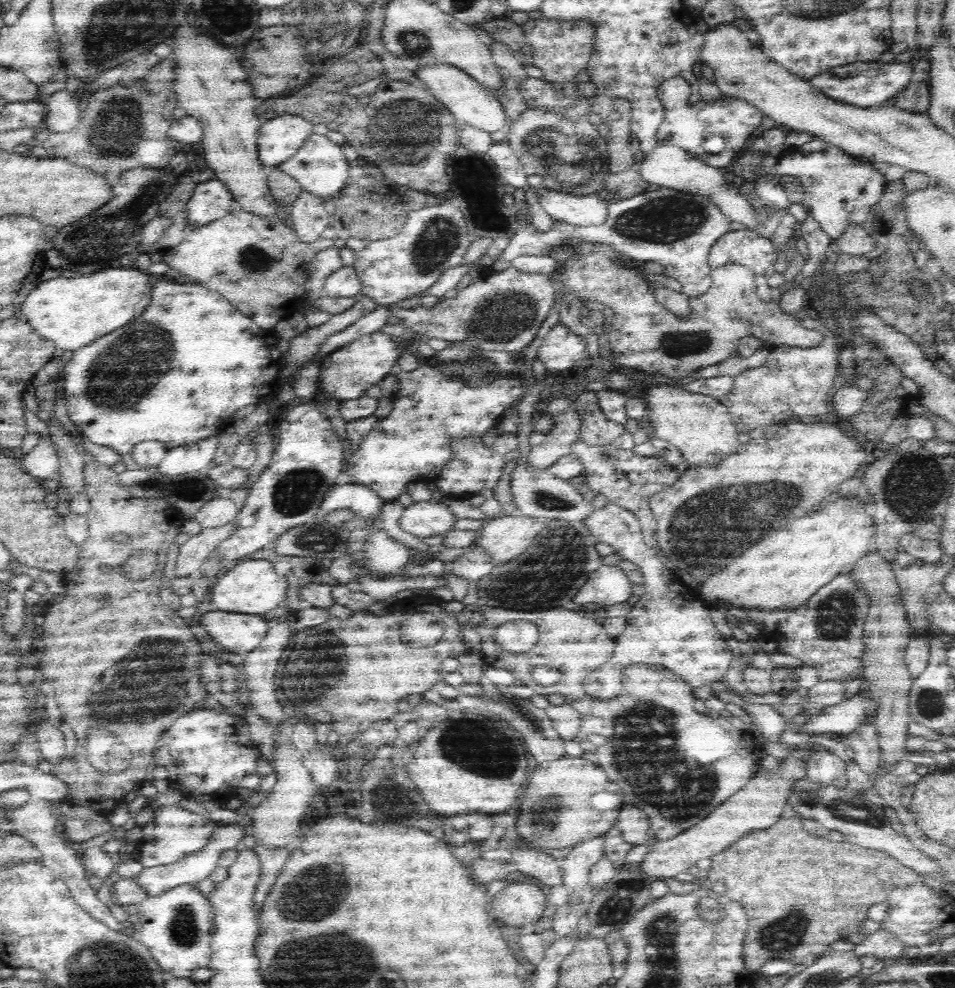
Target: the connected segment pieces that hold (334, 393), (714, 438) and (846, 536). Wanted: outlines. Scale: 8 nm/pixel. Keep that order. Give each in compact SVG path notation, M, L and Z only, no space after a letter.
M384 332L362 336L325 357L320 370L320 390L339 402L361 398L366 395L367 390L379 386L400 362L403 354L400 340Z
M654 385L646 394L646 404L649 410L650 424L654 427L655 436L660 440L675 446L689 468L700 468L700 466L716 466L734 450L738 450L738 434L735 424L731 419L728 409L718 399L702 394L691 394L684 387L677 385Z
M859 495L840 496L836 502L826 504L818 512L798 518L790 524L785 524L782 530L772 532L772 536L764 538L750 550L746 550L742 556L738 556L728 568L724 568L718 574L712 574L702 584L702 600L722 600L730 602L740 608L758 608L766 612L774 610L794 610L802 606L812 594L818 592L818 588L826 586L830 580L834 580L838 574L848 572L852 565L856 565L870 551L875 550L875 518L873 514L866 512L868 504L860 504Z

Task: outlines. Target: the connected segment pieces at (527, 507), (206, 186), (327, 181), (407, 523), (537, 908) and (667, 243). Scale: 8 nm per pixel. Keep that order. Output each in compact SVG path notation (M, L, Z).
M519 452L519 456L514 458L518 461L510 476L509 491L515 512L528 517L544 518L547 521L565 520L573 524L580 523L592 512L592 503L584 501L578 489L568 481L552 475L550 468L532 469L528 465L528 457L529 454Z
M211 179L198 183L184 213L199 227L226 216L232 203L234 199L228 187L221 180Z
M312 133L309 137L294 156L290 156L275 168L294 178L302 191L318 197L322 203L330 200L334 202L349 184L349 168L352 163L344 157L341 146L336 145L326 135Z
M424 500L406 507L400 517L404 532L421 540L428 536L444 535L455 528L458 518L447 505L433 500Z
M510 880L508 886L490 899L490 916L502 925L528 926L542 918L545 898L542 886L533 880Z
M659 188L654 192L646 191L644 194L632 198L616 201L608 200L607 219L599 225L572 226L560 223L552 230L545 233L536 233L534 225L530 224L525 229L518 229L510 237L506 248L496 256L494 261L488 257L458 266L450 266L442 271L440 278L428 286L426 290L418 292L420 298L434 296L437 299L450 298L455 295L465 283L470 270L486 270L493 262L510 263L518 256L548 255L550 248L556 245L576 242L607 242L618 252L629 256L632 260L640 262L658 262L664 266L663 274L675 278L682 284L682 292L689 298L698 298L708 292L711 285L710 268L706 263L710 246L726 232L730 231L730 222L726 216L718 211L718 207L700 195L688 195L672 189Z

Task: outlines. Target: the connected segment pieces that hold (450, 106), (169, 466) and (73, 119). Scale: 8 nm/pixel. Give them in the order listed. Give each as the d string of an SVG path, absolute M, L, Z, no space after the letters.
M448 63L434 64L418 68L416 75L419 83L425 85L434 98L439 100L461 125L470 125L490 134L496 131L506 133L509 130L502 103L492 94L492 91L470 78L470 75L462 72L458 67Z
M214 432L208 438L192 442L186 446L176 446L166 451L162 463L156 468L164 475L178 475L187 473L204 473L213 467L216 447L218 446L219 432Z
M60 89L45 96L43 103L47 109L43 126L52 132L70 132L76 128L81 110L78 109L73 93Z

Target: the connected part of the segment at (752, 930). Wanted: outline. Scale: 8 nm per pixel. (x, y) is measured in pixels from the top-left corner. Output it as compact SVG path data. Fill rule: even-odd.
M786 806L780 820L768 830L750 834L730 846L726 852L711 859L712 869L708 872L711 885L722 883L727 899L738 903L748 916L748 930L744 936L744 967L760 972L761 967L772 960L786 960L793 966L811 966L819 957L834 947L843 946L843 941L862 926L866 911L872 904L884 902L895 887L914 883L919 875L887 853L864 849L848 842L830 842L806 834L802 818Z

